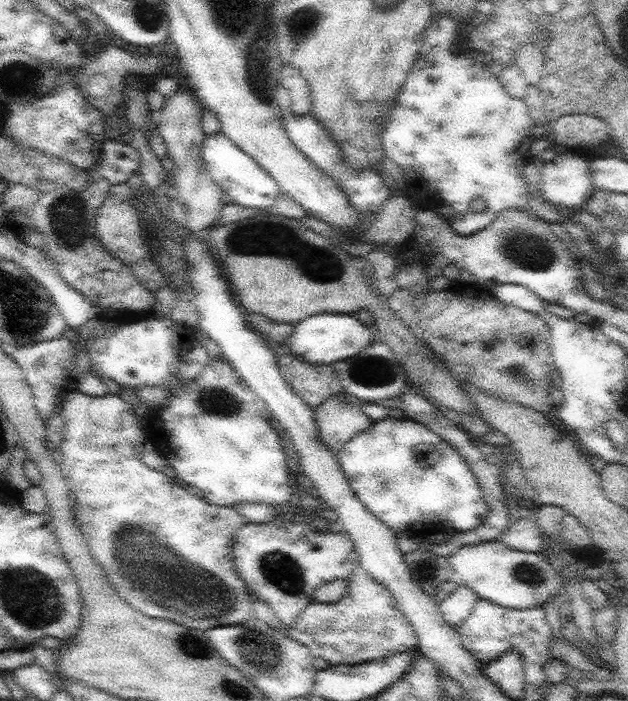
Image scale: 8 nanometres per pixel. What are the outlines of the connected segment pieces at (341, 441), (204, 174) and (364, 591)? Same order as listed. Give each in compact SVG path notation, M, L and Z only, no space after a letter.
M335 396L315 408L322 443L329 446L336 456L350 440L375 423L360 407L360 402L349 399L342 402Z
M183 88L174 91L176 95L166 100L157 126L175 166L173 170L175 184L169 216L176 228L186 228L193 234L206 234L217 226L222 207L226 203L222 200L225 192L214 182L203 159L203 144L207 138L202 126L204 106L192 90Z
M358 563L355 564L351 576L352 580L348 583L348 590L340 600L333 603L312 602L302 611L294 624L282 625L282 629L288 631L288 636L294 640L305 644L315 657L322 657L332 666L371 663L418 648L416 631L404 612L398 608L397 602L388 588L374 580L374 576L368 574Z

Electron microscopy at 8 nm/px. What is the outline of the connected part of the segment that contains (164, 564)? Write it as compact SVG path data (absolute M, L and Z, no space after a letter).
M76 388L66 396L61 415L66 423L66 434L64 434L64 441L61 444L60 450L58 450L57 456L60 461L62 474L69 484L72 496L77 499L77 503L73 503L73 511L93 555L102 564L102 568L106 570L106 574L110 576L110 582L114 584L116 592L132 608L135 608L138 612L142 612L142 614L146 614L152 618L174 621L175 623L182 624L182 626L198 628L199 631L204 632L216 627L242 624L251 616L256 615L252 607L254 596L252 596L244 580L238 576L235 558L232 554L236 533L249 522L248 518L242 516L242 513L238 512L236 507L208 504L205 498L200 498L196 494L189 494L187 485L183 485L175 478L168 477L164 472L154 470L147 464L144 464L142 460L145 442L144 430L142 430L141 422L137 419L131 406L125 400L122 400L121 396L114 395L111 392L106 394L106 396L92 396Z

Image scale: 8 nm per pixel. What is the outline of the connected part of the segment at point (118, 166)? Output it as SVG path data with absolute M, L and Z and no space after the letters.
M106 138L95 170L108 179L113 187L124 184L134 174L140 173L140 154L130 143Z

